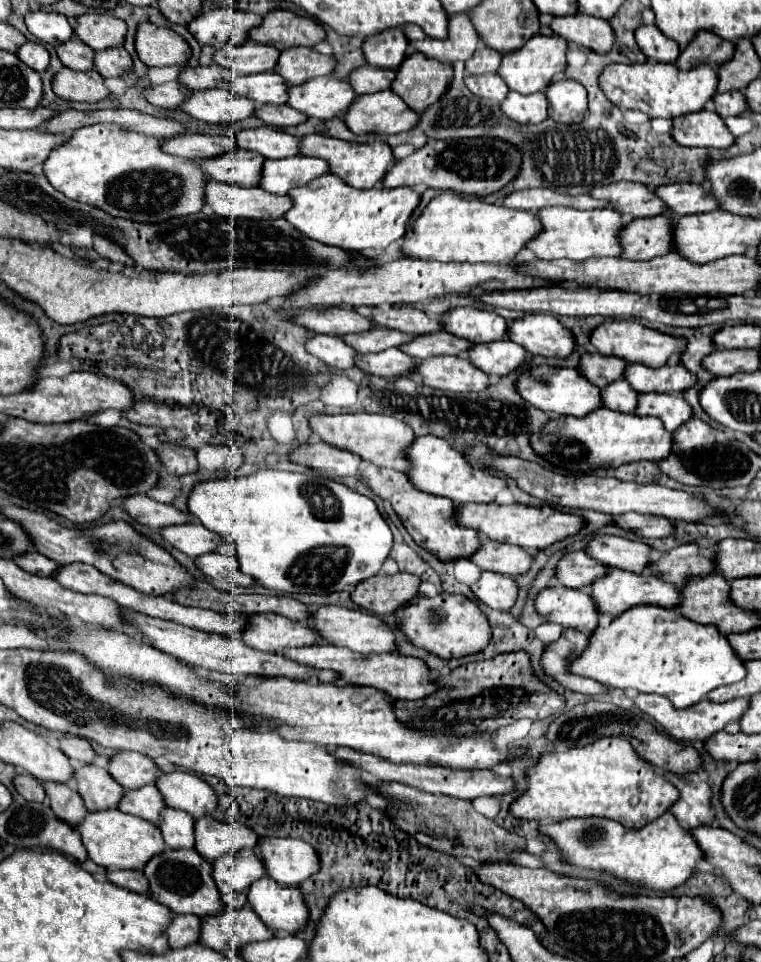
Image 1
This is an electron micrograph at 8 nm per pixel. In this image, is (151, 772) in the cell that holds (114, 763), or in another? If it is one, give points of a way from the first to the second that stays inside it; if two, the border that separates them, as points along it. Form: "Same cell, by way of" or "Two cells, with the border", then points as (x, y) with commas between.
Same cell, by way of (148, 776)

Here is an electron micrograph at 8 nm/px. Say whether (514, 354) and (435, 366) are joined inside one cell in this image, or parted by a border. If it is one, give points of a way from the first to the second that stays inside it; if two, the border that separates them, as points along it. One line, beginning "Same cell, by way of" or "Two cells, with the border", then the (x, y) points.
Two cells, with the border (465, 356), (472, 365), (487, 373), (491, 378)

